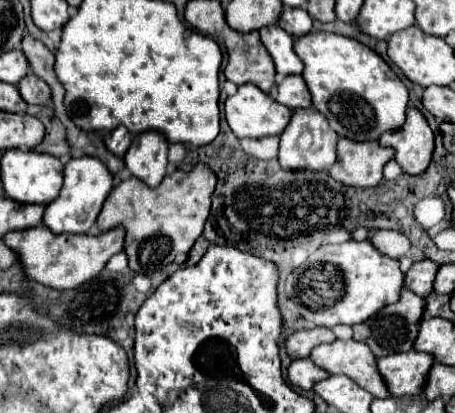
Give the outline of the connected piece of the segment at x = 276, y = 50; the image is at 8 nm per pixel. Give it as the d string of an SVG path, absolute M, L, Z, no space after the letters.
M266 26L260 30L260 36L262 36L262 42L276 64L278 74L282 74L282 76L302 74L304 64L296 56L296 52L292 48L294 40L290 38L290 34L286 34L286 30L282 30L280 26Z

